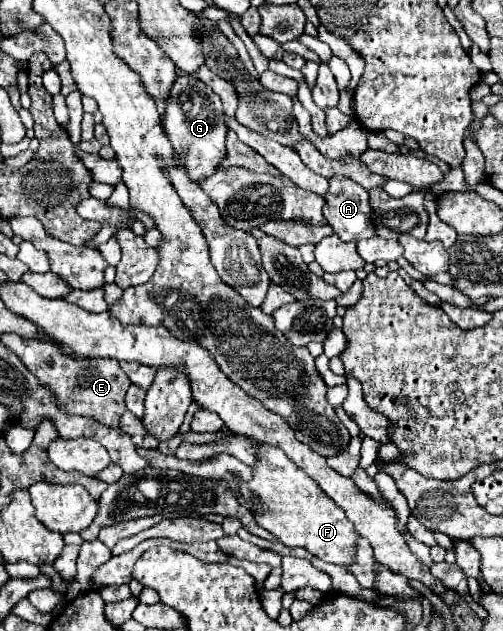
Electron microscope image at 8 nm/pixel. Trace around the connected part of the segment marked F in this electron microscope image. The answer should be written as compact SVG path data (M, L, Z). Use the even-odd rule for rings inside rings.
M259 444L257 462L251 466L253 478L243 482L239 478L239 494L243 500L253 502L253 516L261 528L275 534L285 546L301 546L323 562L349 566L355 560L355 542L359 534L347 520L345 512L309 478L283 450L271 444Z

